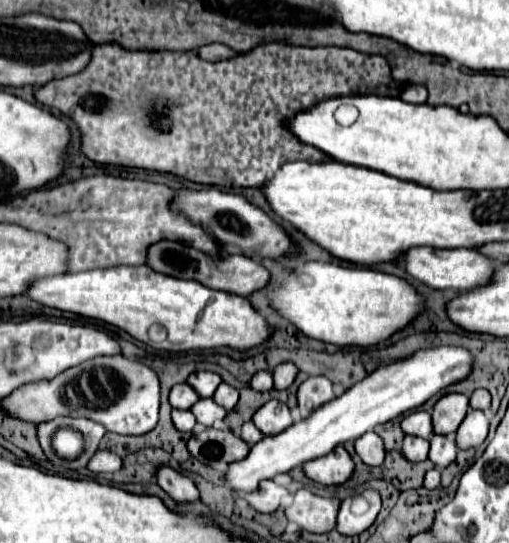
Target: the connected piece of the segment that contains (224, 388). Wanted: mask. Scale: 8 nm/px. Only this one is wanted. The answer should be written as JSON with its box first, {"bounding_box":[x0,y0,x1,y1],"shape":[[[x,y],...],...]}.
{"bounding_box":[213,383,239,411],"shape":[[[221,383],[213,395],[213,401],[227,411],[231,411],[237,405],[237,399],[239,399],[239,391],[227,383]]]}

